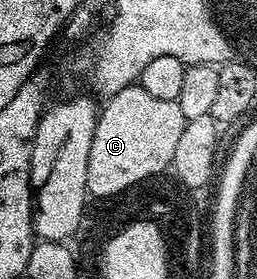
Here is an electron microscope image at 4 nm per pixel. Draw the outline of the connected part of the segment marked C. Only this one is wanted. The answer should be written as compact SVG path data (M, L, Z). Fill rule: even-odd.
M138 83L110 94L104 101L107 102L102 102L99 122L93 131L93 147L89 147L87 191L92 198L99 193L115 193L115 189L139 181L149 171L166 170L185 124L177 101L157 99Z

